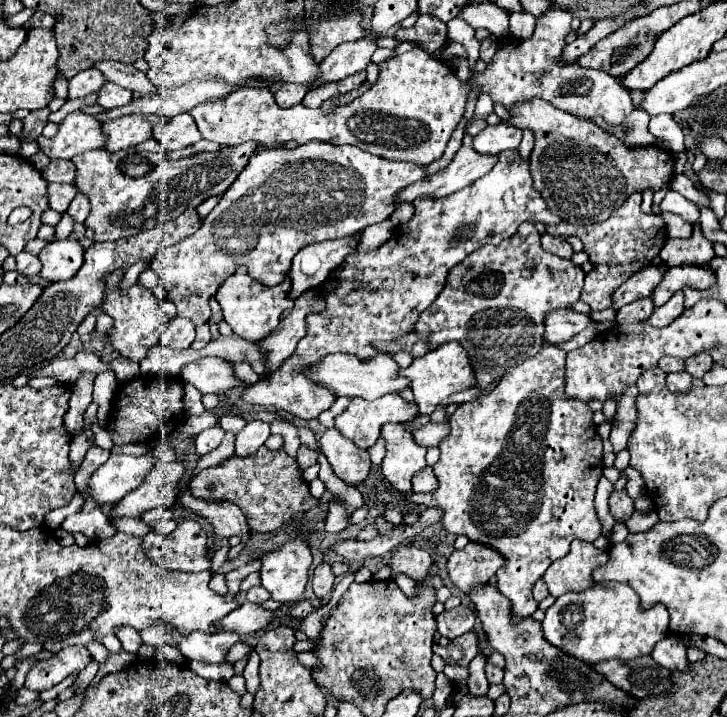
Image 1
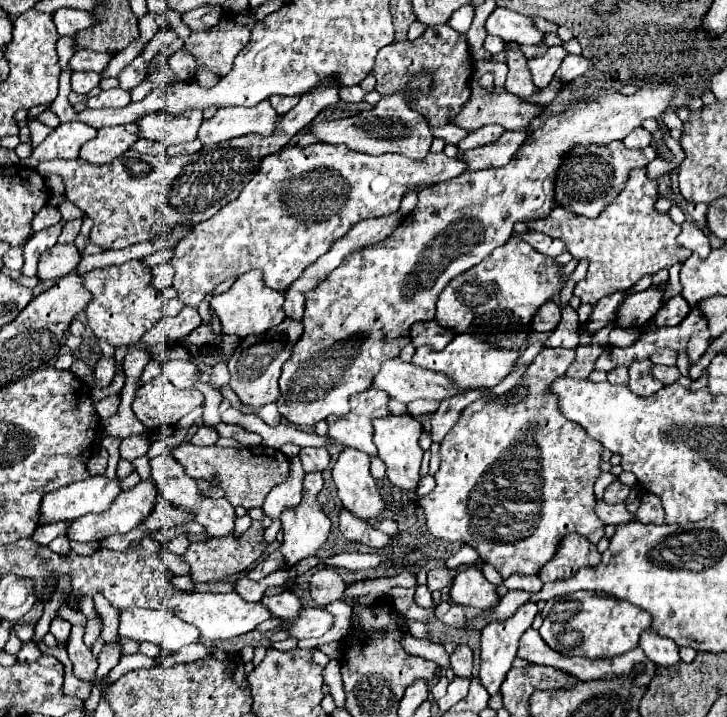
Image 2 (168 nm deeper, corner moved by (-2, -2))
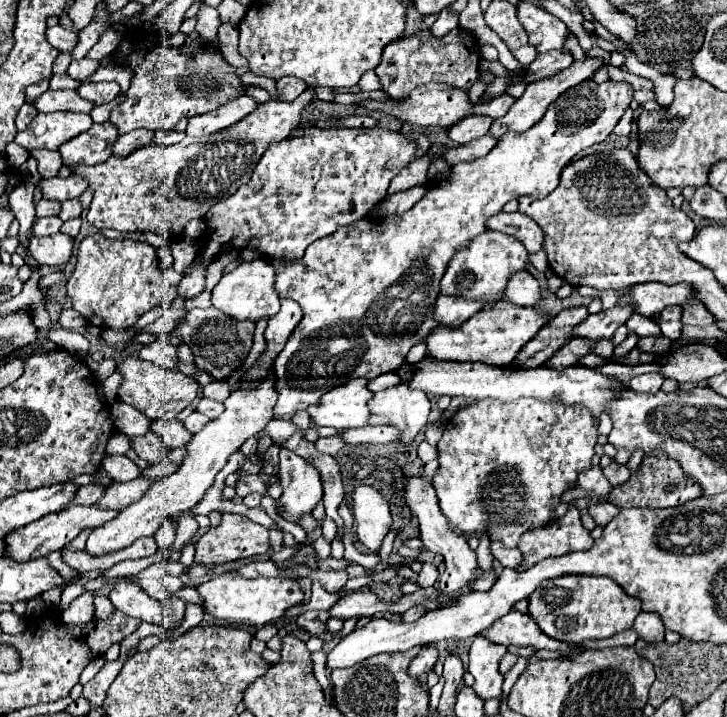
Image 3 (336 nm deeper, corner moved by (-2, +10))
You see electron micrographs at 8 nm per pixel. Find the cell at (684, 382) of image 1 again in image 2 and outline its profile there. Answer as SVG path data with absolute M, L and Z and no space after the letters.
M652 364L652 366L650 366L650 372L652 372L652 376L658 378L664 386L676 382L676 378L680 376L680 372L678 372L676 366L656 366L656 364Z

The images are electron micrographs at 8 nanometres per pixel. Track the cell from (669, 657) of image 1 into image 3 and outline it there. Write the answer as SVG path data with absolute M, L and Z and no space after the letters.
M640 612L638 620L634 620L634 630L642 640L646 640L650 644L664 642L666 628L656 612Z

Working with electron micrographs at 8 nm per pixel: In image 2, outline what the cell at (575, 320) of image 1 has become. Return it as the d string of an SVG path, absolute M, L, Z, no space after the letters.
M548 300L532 316L532 330L536 330L536 332L552 332L558 326L558 322L560 322L560 308L552 300Z

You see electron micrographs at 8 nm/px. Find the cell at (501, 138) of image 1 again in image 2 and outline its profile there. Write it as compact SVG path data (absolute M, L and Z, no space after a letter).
M482 126L474 132L470 132L466 138L462 138L458 142L458 152L466 152L466 150L472 150L472 148L478 148L478 146L486 146L486 144L492 144L494 140L498 140L498 136L504 132L504 128L498 128L498 126Z

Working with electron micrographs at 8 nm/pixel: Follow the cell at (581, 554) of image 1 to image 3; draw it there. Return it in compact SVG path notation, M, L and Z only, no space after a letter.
M570 508L562 518L550 522L546 528L538 528L538 530L530 530L530 532L524 532L522 538L520 538L520 552L522 552L522 568L518 570L526 570L526 568L532 568L534 564L542 562L544 558L550 558L550 556L562 556L566 552L574 552L574 550L588 550L590 546L594 544L590 532L582 526L580 522L580 514L576 508Z

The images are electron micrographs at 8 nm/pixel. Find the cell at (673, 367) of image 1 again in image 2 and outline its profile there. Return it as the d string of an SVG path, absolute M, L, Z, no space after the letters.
M670 348L658 350L658 352L654 352L654 356L650 356L650 362L652 362L652 364L674 366L674 364L676 364L676 352L674 352L674 350L670 350Z

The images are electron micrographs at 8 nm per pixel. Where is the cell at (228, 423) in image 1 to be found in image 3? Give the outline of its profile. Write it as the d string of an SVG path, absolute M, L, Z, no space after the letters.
M364 426L364 428L346 428L338 436L346 444L388 444L396 440L398 430L390 426Z

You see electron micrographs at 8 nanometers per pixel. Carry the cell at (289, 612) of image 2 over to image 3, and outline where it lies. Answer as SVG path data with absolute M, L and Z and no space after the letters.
M304 612L298 616L296 622L316 636L326 630L326 620L328 620L328 612Z

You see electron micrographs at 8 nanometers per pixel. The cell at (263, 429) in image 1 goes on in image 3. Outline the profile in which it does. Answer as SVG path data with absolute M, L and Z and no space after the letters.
M202 398L200 402L198 402L198 412L200 414L204 414L204 416L208 416L210 420L214 420L214 418L218 418L220 414L222 414L222 408L224 408L224 404L222 402L214 402L214 400L206 400L206 398Z

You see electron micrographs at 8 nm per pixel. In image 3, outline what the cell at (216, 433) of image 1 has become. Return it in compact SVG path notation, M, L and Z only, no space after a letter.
M194 410L194 412L184 420L184 426L194 434L194 432L200 432L208 420L210 420L210 418L206 418L206 416L202 416L200 412Z

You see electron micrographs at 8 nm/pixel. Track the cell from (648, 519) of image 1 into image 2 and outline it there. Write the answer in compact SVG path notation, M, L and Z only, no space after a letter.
M598 500L594 510L596 510L596 516L598 516L604 524L614 524L614 526L618 526L618 524L636 520L634 516L628 514L626 504L622 504L622 502L620 502L620 504L606 504L604 500Z

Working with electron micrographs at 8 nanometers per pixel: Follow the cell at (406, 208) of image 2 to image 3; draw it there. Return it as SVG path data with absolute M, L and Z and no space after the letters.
M426 156L414 160L398 176L394 176L394 180L388 188L388 194L394 194L394 192L406 190L406 188L414 188L414 184L426 184L428 182L428 166L430 166L430 160Z

